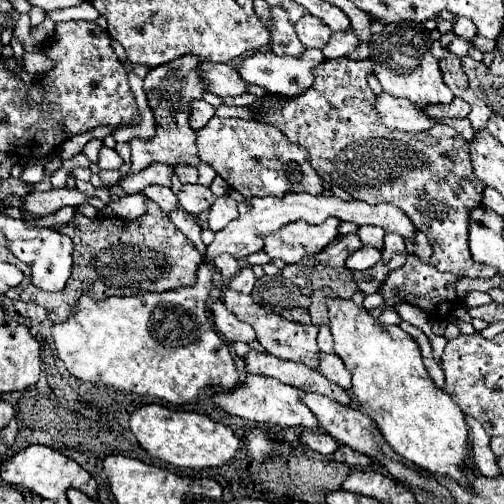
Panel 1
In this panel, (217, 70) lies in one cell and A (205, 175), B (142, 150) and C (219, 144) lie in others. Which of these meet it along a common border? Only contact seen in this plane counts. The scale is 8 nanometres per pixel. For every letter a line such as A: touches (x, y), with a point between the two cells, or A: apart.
A: apart
B: touches (201, 76)
C: apart

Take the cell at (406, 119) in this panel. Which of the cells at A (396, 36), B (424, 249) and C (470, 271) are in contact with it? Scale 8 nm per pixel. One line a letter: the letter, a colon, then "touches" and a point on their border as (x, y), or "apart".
A: touches (403, 97)
B: apart
C: touches (394, 128)

